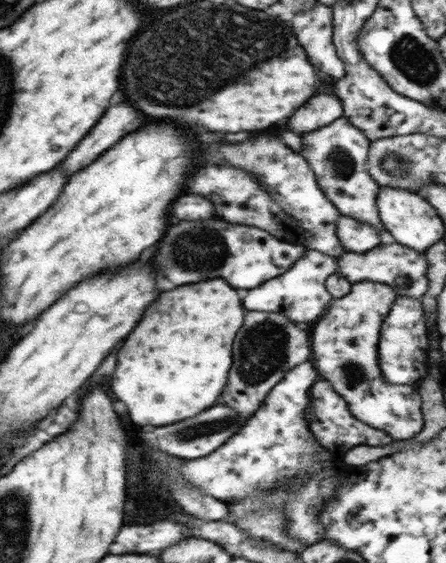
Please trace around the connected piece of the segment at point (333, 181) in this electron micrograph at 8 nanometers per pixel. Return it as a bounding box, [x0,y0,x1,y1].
[299,117,385,235]

